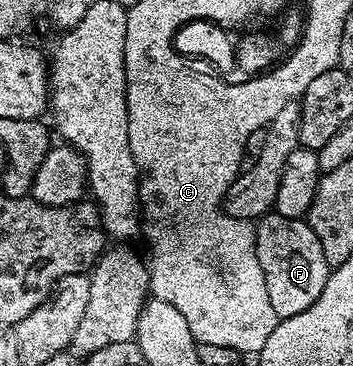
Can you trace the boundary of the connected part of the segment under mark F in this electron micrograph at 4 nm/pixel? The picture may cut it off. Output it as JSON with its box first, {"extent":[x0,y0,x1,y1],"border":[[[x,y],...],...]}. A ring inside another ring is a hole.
{"extent":[255,211,331,319],"border":[[[276,211],[259,217],[255,225],[255,244],[260,268],[264,271],[268,298],[279,319],[300,314],[323,293],[331,268],[325,261],[320,240],[307,221],[285,218]]]}

